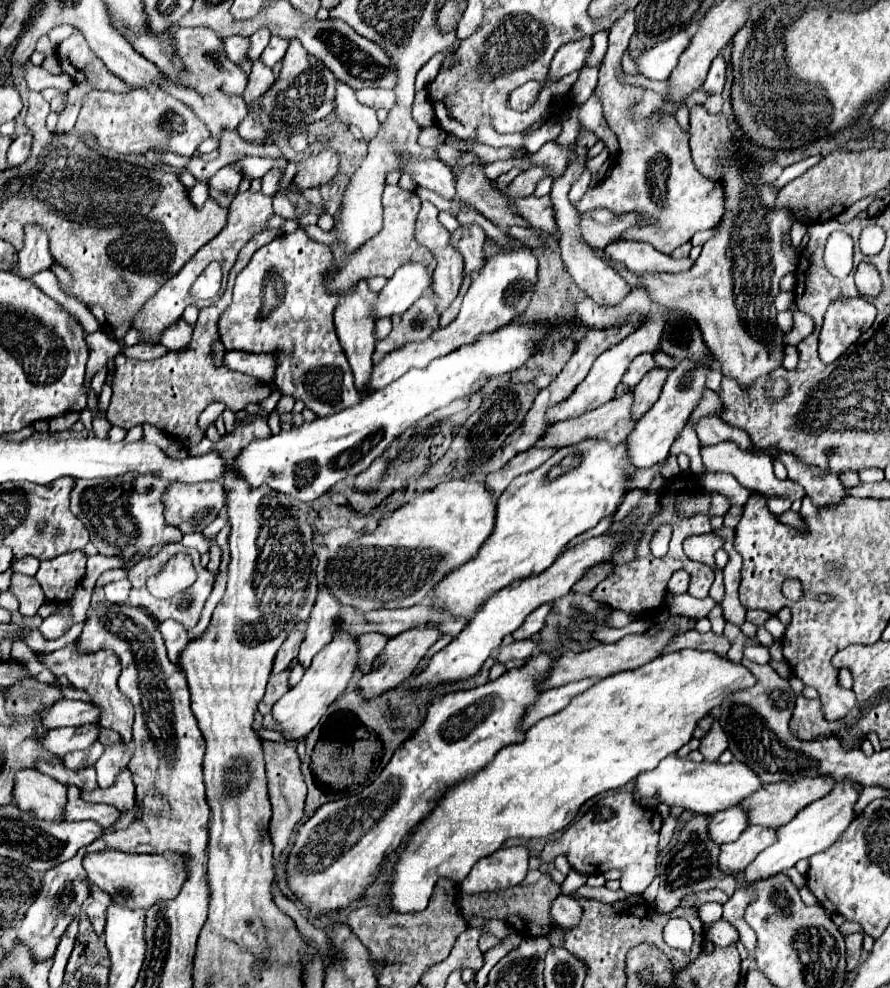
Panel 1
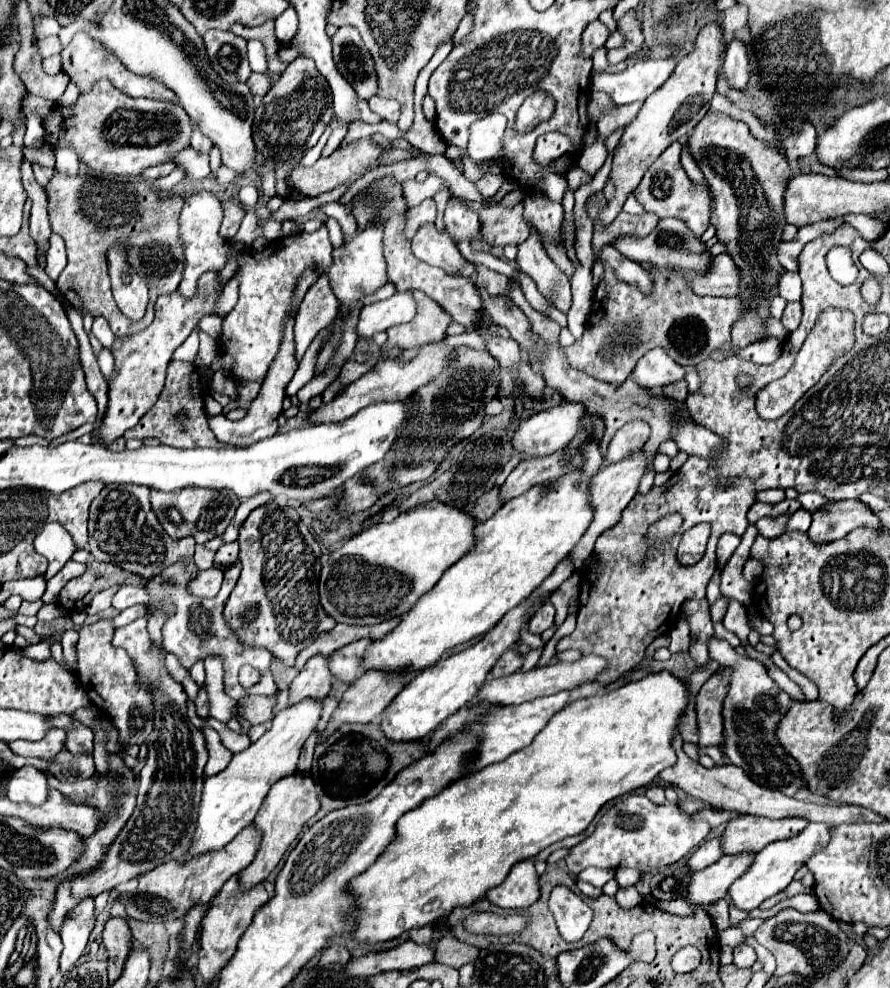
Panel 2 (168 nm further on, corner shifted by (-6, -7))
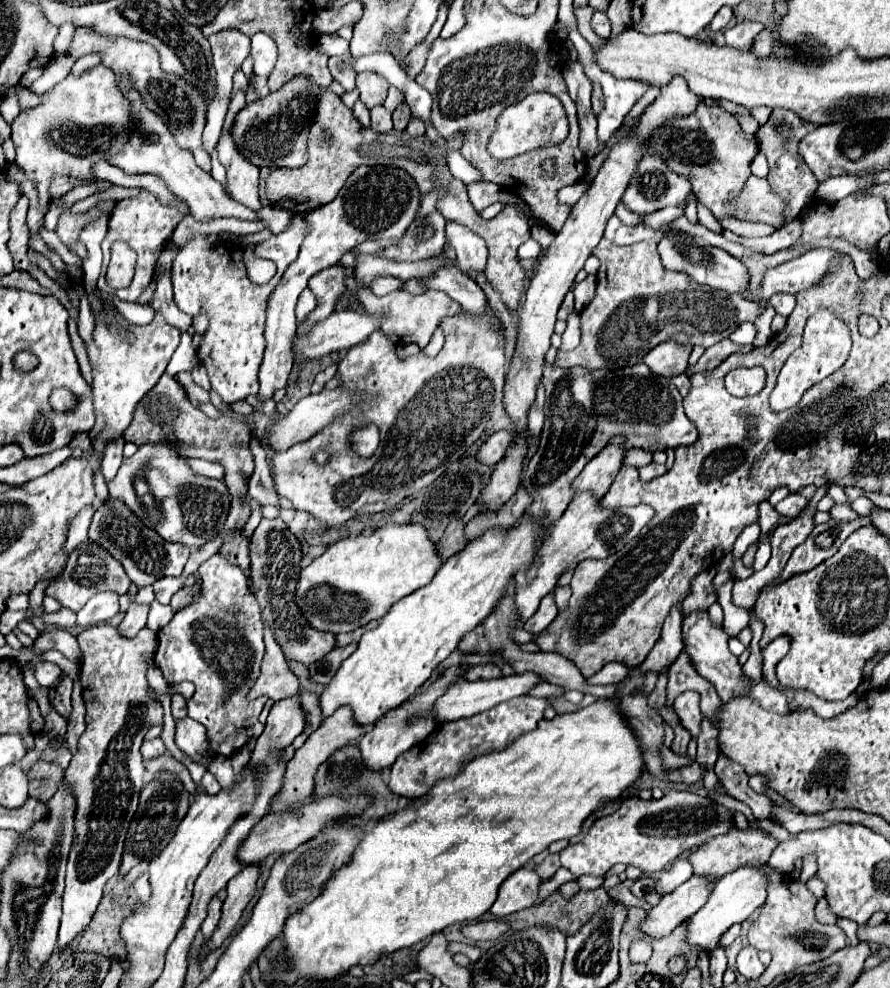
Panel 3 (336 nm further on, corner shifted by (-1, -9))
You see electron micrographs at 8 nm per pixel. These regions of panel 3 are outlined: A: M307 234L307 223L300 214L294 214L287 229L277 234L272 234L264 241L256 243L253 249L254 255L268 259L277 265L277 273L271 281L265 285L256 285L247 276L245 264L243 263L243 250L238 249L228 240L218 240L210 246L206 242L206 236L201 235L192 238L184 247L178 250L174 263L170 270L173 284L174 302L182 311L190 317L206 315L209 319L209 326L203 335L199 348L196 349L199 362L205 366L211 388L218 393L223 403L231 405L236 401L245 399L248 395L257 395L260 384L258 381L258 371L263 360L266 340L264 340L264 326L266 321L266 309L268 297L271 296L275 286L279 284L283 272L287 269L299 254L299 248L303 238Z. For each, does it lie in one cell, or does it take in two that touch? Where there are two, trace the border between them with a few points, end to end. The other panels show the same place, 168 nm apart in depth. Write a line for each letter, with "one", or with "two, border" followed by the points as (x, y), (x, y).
A: one

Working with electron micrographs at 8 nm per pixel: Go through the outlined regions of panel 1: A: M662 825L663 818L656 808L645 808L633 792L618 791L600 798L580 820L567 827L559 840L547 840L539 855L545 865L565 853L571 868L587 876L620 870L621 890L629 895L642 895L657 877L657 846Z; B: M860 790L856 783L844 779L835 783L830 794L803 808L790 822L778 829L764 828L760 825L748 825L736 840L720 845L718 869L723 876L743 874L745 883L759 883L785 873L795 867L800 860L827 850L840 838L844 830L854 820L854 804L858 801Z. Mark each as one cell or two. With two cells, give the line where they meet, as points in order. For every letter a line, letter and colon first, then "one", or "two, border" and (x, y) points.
A: one
B: two, border (776, 829), (774, 840), (763, 848), (740, 872)

